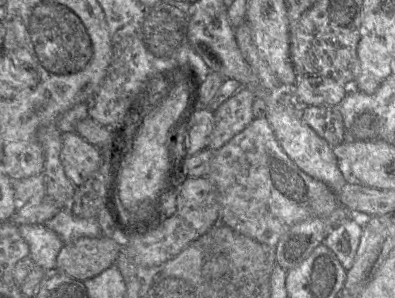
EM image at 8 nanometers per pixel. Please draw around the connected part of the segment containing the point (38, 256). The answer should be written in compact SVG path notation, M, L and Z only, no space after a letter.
M45 224L17 226L21 236L29 246L29 257L34 265L39 266L44 271L57 268L56 259L64 244L60 237Z

